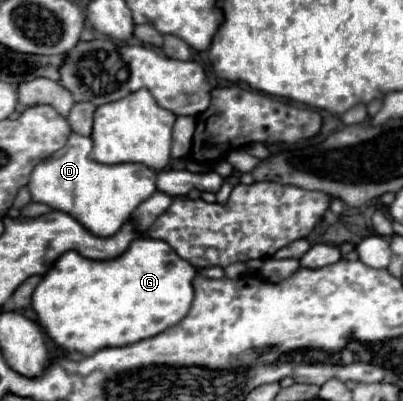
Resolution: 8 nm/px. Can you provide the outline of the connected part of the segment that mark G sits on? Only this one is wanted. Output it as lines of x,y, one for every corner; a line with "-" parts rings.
139,236
121,256
111,260
89,260
79,252
65,252
43,276
41,284
33,292
31,306
39,316
41,328
47,332
49,338
53,338
57,346
91,356
101,348
127,346
157,336
173,324
181,322
193,302
195,274
197,268
177,256
177,252
169,244
149,236

